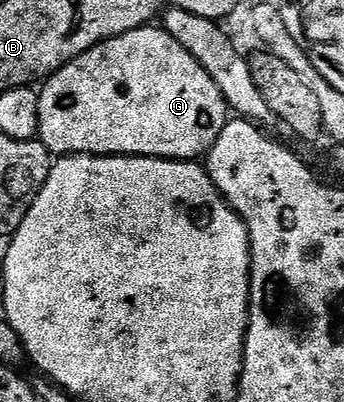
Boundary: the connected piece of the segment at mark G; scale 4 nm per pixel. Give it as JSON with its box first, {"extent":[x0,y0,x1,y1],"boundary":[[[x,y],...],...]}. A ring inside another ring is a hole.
{"extent":[38,24,230,160],"boundary":[[[145,24],[138,27],[137,30],[107,38],[105,42],[99,42],[98,45],[91,46],[84,54],[73,58],[71,62],[64,63],[51,78],[39,87],[38,124],[40,129],[38,138],[39,141],[44,143],[44,149],[52,156],[91,154],[93,156],[139,156],[141,158],[196,160],[207,155],[213,144],[218,140],[222,128],[230,121],[230,113],[228,114],[228,106],[224,103],[223,93],[225,94],[225,91],[219,81],[174,36],[168,34],[159,25]]]}

